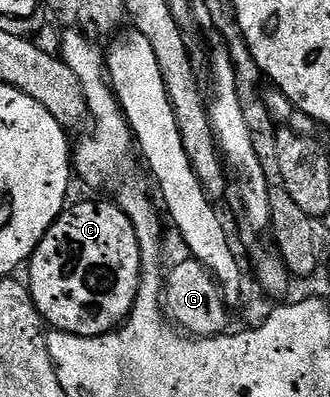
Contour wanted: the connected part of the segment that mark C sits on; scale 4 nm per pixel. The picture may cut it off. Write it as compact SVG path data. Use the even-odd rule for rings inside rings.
M83 201L64 208L62 215L49 227L47 234L29 258L31 298L39 316L52 330L73 337L102 337L122 326L131 316L139 282L144 274L143 252L137 243L137 231L118 205L107 201Z

